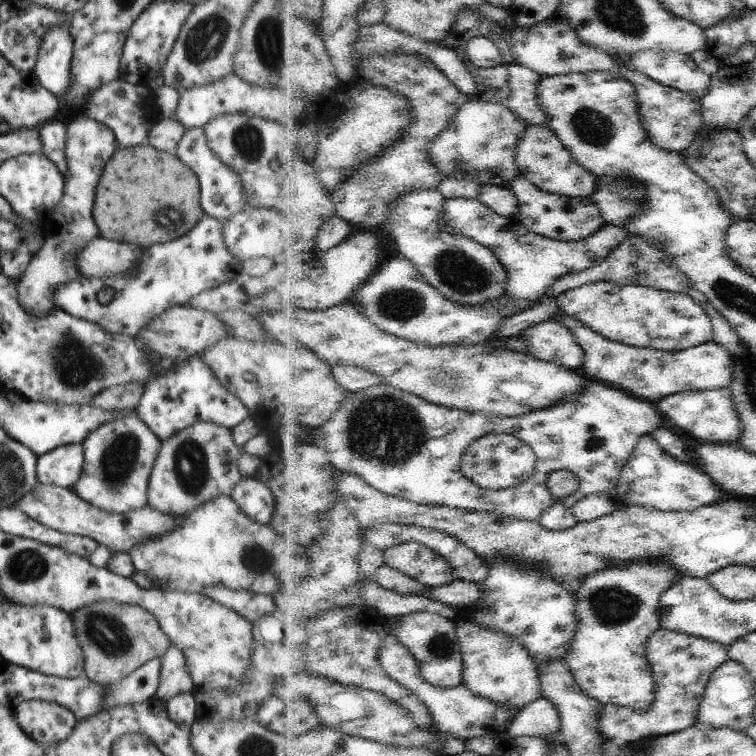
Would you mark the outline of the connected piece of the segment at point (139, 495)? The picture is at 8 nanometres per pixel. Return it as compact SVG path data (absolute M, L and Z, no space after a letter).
M135 414L98 426L94 432L90 432L86 436L86 440L81 444L84 448L84 468L80 474L80 480L70 490L76 492L84 502L88 502L100 510L106 510L106 512L124 514L130 510L144 509L148 505L147 489L160 444L161 441L156 437L156 434Z

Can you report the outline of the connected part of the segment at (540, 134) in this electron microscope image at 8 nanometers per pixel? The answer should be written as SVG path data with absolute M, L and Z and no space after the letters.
M529 124L519 145L517 164L524 176L536 187L568 196L568 198L593 198L599 184L596 174L584 169L573 157L571 151L562 143L559 135L546 124Z

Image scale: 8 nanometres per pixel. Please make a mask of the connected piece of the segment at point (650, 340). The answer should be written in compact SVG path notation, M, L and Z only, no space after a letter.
M597 281L570 290L559 298L563 312L595 332L614 341L677 352L715 341L714 320L687 293L666 291L646 285Z

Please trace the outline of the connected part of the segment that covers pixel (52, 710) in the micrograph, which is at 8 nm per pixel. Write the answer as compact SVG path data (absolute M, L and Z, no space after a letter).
M46 700L20 702L12 712L20 730L24 730L24 734L36 740L42 748L66 740L77 722L68 708Z

